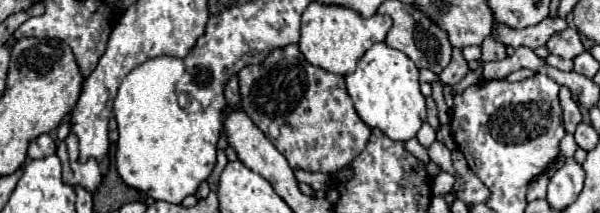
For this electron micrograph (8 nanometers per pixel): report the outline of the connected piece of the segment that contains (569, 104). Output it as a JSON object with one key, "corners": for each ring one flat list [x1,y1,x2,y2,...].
{"corners":[[567,88,559,90,559,100,561,100,561,108,563,108,563,126,565,126,565,132,573,134,577,124,581,122,579,104,571,98,571,92]]}

